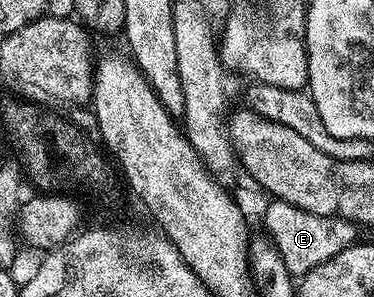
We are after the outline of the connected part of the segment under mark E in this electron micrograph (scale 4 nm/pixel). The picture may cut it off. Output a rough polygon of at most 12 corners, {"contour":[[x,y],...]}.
{"contour":[[287,200],[264,231],[293,278],[358,243],[358,225]]}

